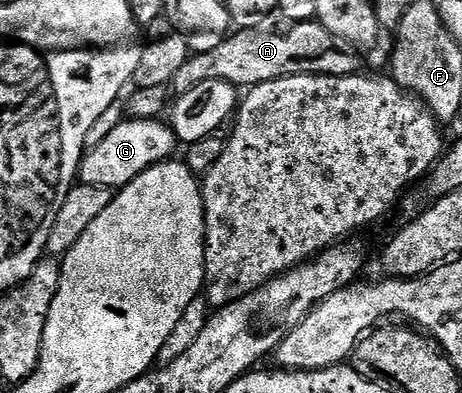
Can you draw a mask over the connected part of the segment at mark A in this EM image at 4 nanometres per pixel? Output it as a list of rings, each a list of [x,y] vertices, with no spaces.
[[[268,19],[258,26],[233,30],[214,49],[189,54],[186,65],[172,79],[171,90],[183,93],[202,85],[202,81],[226,81],[237,89],[251,89],[266,81],[304,75],[304,67],[310,65],[310,60],[333,50],[333,37],[318,22],[284,21],[282,25],[272,22]]]

